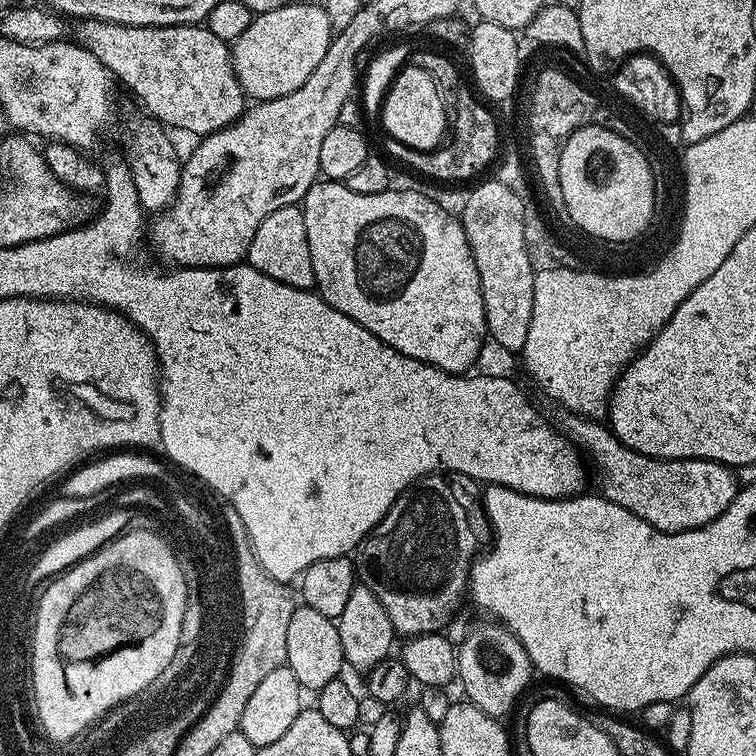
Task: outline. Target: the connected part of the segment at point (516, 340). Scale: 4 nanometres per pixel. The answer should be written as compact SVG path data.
M497 178L485 184L477 183L472 193L464 200L464 213L458 219L464 226L464 233L474 254L474 266L478 266L478 278L482 286L482 306L486 314L488 336L500 348L508 352L523 353L526 337L530 335L530 314L534 314L534 278L530 254L527 252L526 239L523 237L523 203L518 192Z

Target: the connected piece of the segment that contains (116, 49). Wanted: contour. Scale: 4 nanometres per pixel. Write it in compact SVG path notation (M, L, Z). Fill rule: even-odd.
M81 20L76 26L75 43L90 50L144 103L143 111L169 129L203 138L244 115L246 97L234 74L229 41L210 34L207 26L122 26L101 20Z

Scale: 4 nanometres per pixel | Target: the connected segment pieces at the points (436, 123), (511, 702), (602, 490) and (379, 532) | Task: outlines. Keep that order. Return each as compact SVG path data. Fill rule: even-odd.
M405 66L396 75L385 94L382 121L387 135L393 140L402 142L411 148L430 152L440 147L448 131L448 119L442 106L442 98L438 98L438 90L434 86L434 78L426 74L426 70L415 66Z
M484 618L481 624L476 624L464 636L464 641L459 641L456 654L456 671L458 673L458 684L464 687L467 703L478 706L487 716L504 718L504 715L516 704L516 699L524 692L528 679L534 676L534 669L522 642L509 628L499 622Z
M561 415L558 428L586 457L600 479L599 495L638 514L663 533L682 533L704 528L728 508L740 489L729 465L706 459L664 459L630 450L612 433L611 427L587 416ZM588 455L588 456L587 456ZM592 463L592 464L591 464Z
M455 474L424 476L396 499L378 526L374 526L374 530L360 543L354 560L359 583L374 590L378 602L382 602L382 607L386 609L394 630L401 637L421 636L447 629L452 611L468 592L468 573L477 555L476 547L489 532L490 525L477 481Z

